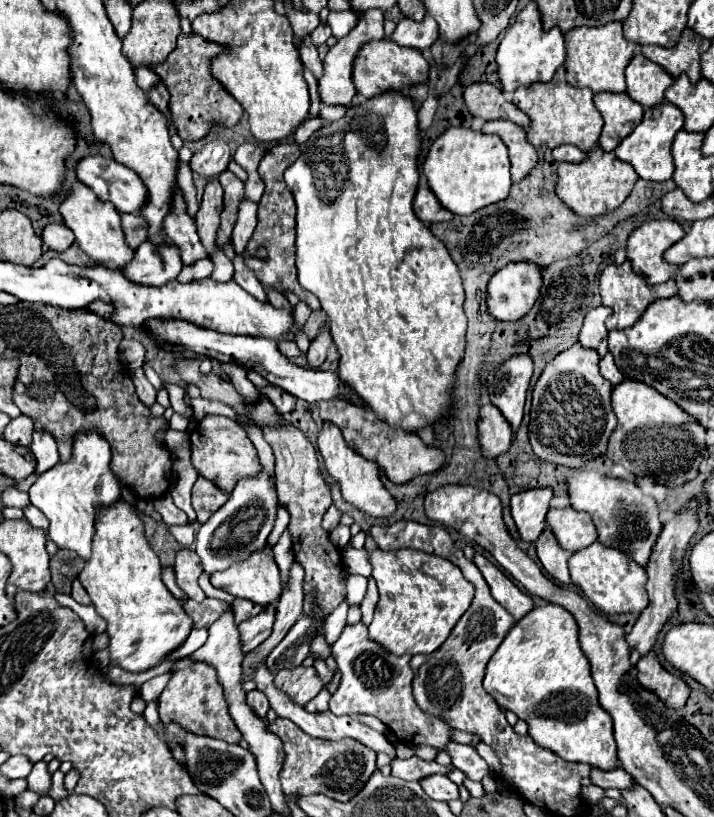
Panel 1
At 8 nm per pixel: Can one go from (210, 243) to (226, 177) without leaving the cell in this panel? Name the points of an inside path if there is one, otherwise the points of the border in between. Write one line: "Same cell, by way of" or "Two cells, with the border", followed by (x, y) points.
Two cells, with the border (217, 177), (224, 191), (223, 210), (221, 213), (220, 227), (218, 228), (217, 233), (217, 247)

